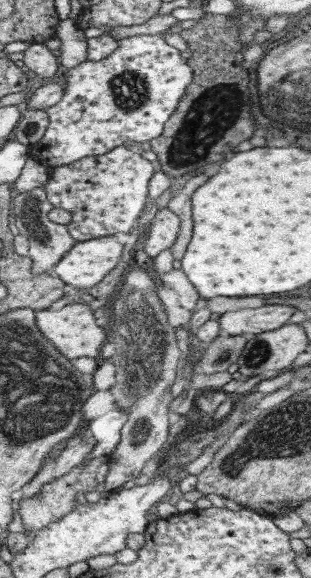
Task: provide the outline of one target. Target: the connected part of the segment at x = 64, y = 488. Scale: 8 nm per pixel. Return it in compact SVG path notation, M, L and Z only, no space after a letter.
M101 455L89 459L89 463L85 467L74 466L68 472L53 479L48 485L43 484L39 490L32 496L23 499L17 507L17 514L21 519L24 530L27 530L33 536L37 531L44 529L45 525L62 517L66 512L72 511L72 508L77 504L75 494L77 492L91 492L91 490L99 490L104 476L108 471L108 462L110 455Z

